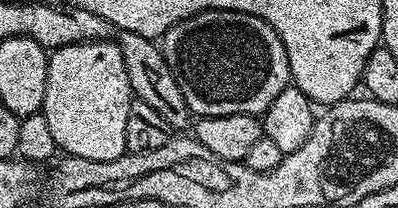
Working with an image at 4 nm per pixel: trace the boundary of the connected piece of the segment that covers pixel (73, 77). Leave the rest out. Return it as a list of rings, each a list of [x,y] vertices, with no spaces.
[[[97,41],[94,43],[75,43],[74,45],[66,45],[65,47],[55,48],[48,57],[48,76],[46,77],[46,97],[42,113],[46,117],[46,125],[50,125],[50,133],[54,136],[57,148],[65,156],[82,157],[90,161],[114,161],[119,155],[128,151],[126,145],[126,116],[130,113],[130,105],[134,101],[132,90],[130,89],[130,81],[126,77],[126,61],[122,61],[122,53],[118,49],[115,41]]]

